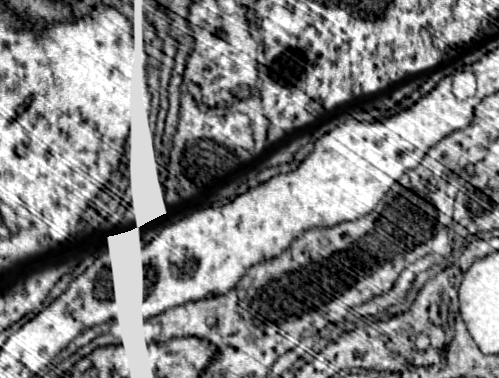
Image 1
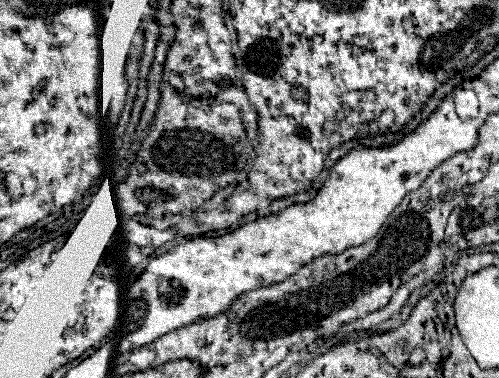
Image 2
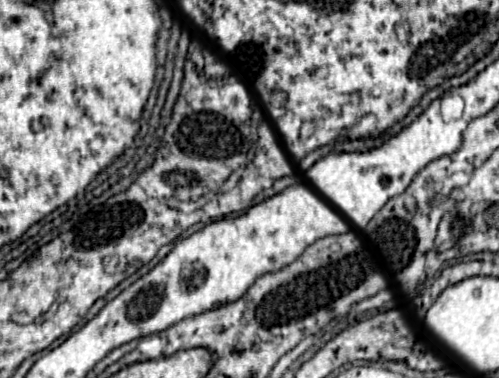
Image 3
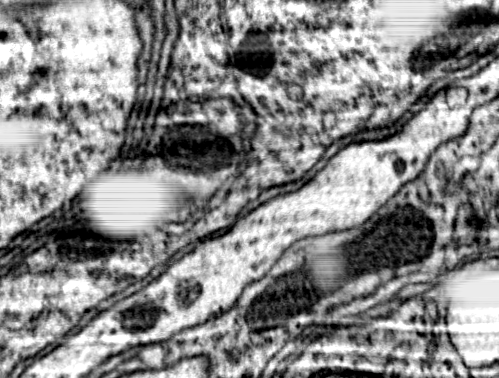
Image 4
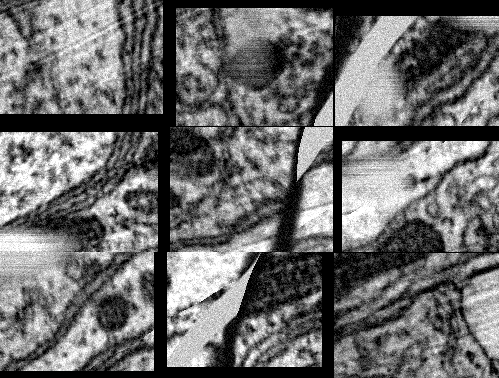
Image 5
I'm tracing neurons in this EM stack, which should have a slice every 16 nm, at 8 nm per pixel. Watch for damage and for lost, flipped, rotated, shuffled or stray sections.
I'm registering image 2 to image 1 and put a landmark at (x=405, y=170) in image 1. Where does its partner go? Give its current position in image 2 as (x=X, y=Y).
(x=407, y=192)

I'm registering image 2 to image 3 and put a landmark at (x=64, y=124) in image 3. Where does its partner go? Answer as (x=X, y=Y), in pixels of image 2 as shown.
(x=68, y=128)

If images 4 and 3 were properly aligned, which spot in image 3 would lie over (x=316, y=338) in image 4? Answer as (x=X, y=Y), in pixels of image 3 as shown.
(x=337, y=333)

